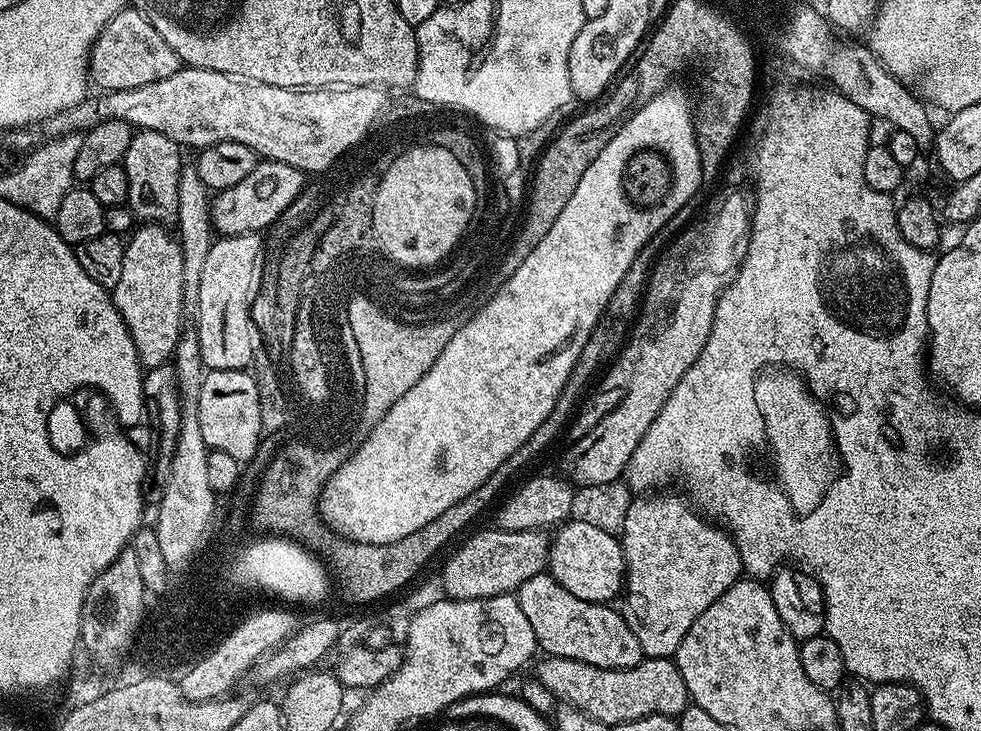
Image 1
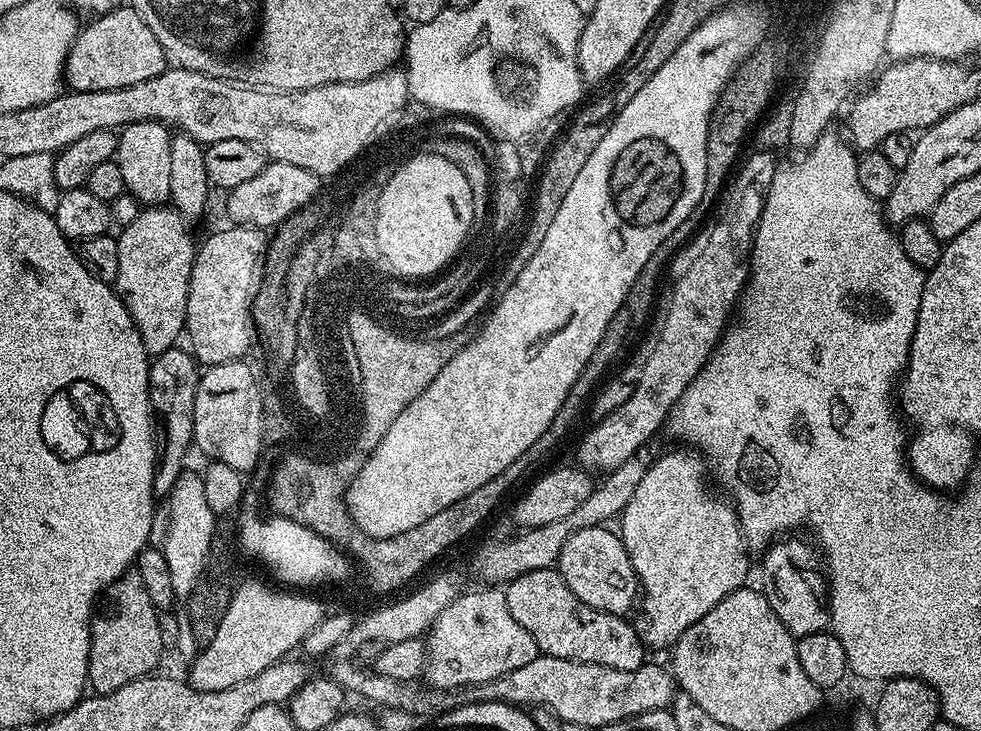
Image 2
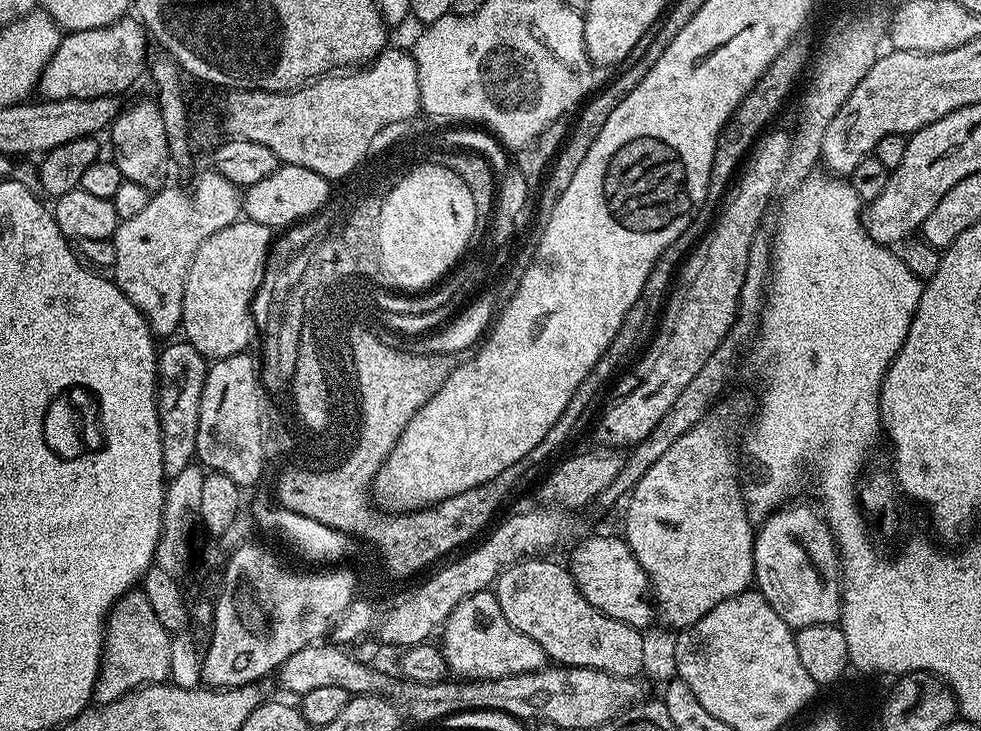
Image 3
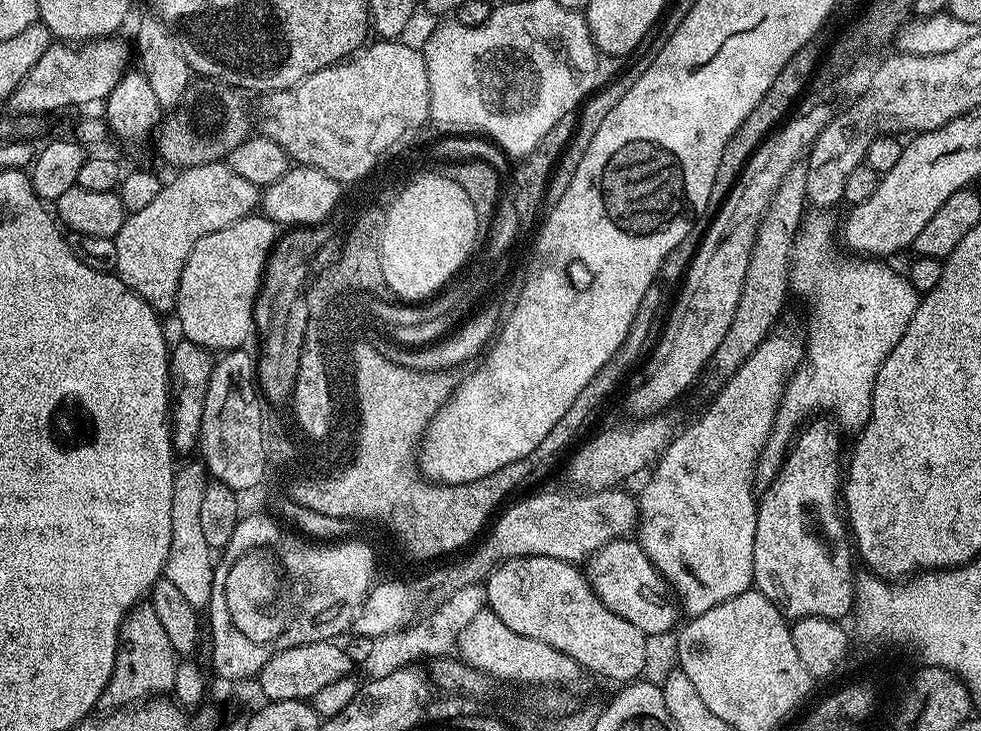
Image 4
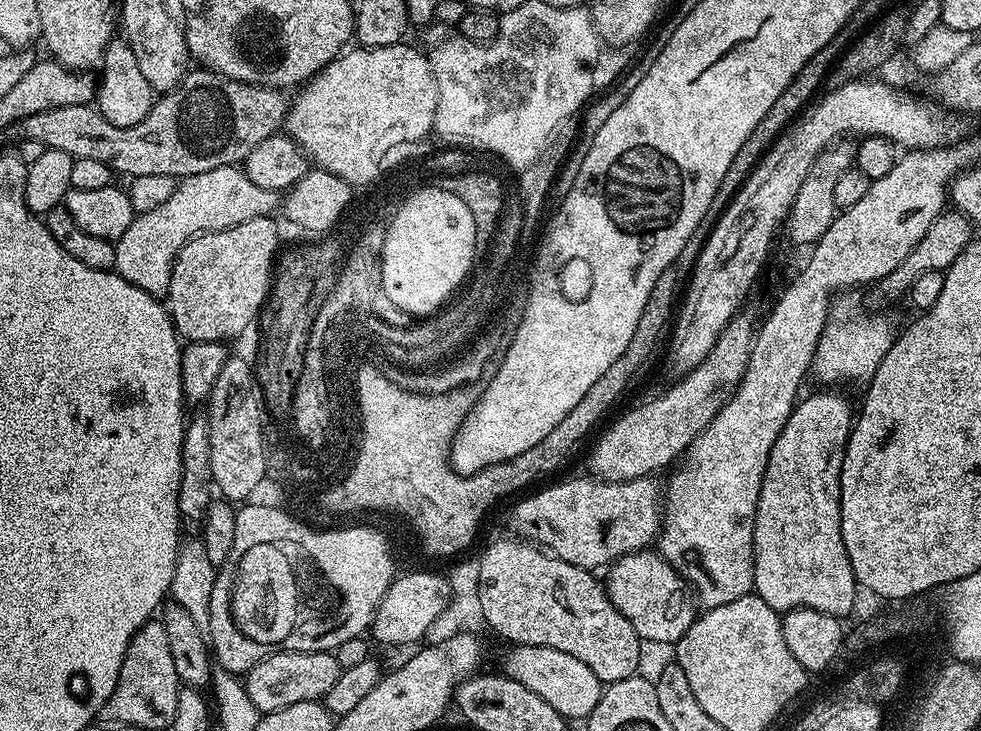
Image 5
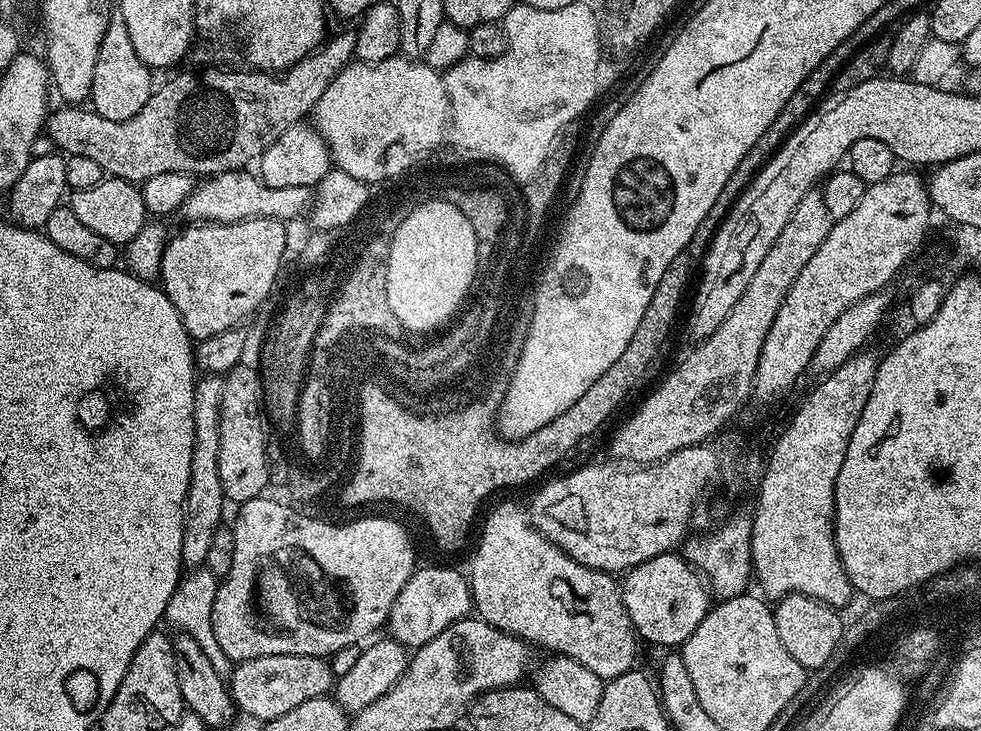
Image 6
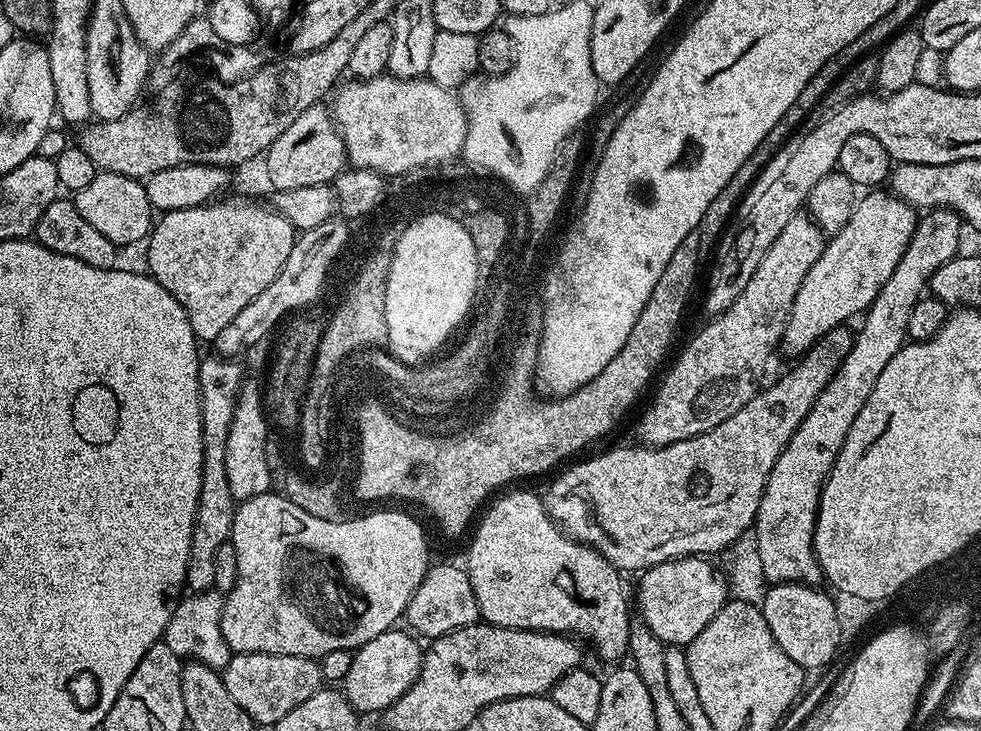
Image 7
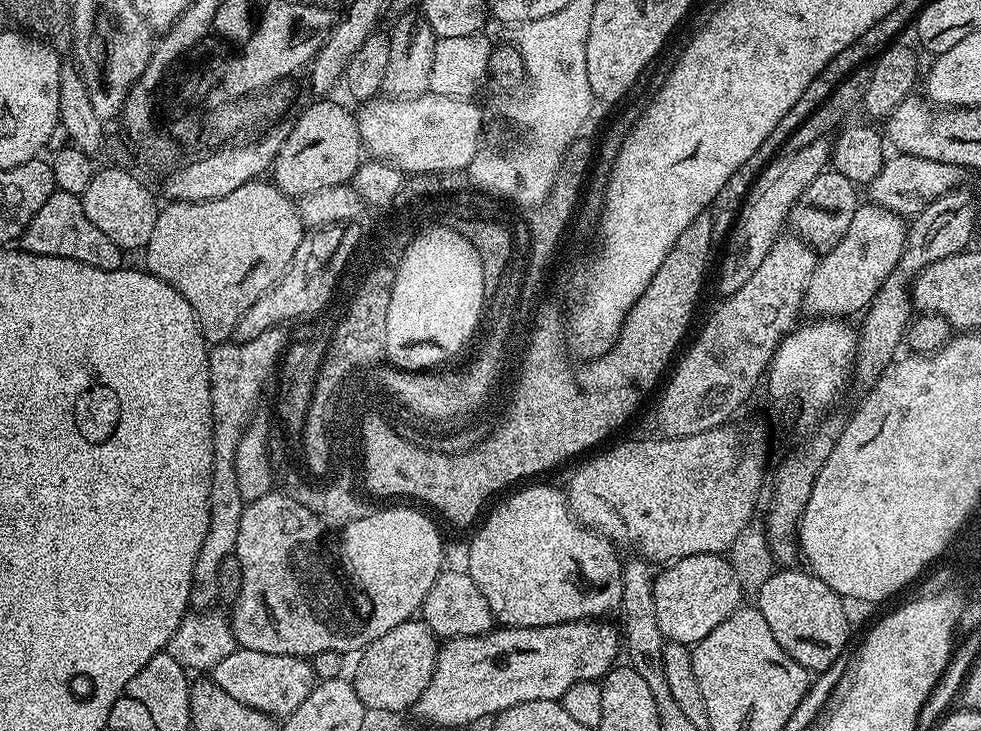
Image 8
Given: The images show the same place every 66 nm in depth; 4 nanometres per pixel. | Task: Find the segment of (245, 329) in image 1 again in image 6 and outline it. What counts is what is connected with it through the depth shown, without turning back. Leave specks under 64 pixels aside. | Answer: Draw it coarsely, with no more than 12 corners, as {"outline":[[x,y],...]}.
{"outline":[[278,220],[192,222],[159,283],[189,337],[237,327],[276,284]]}

